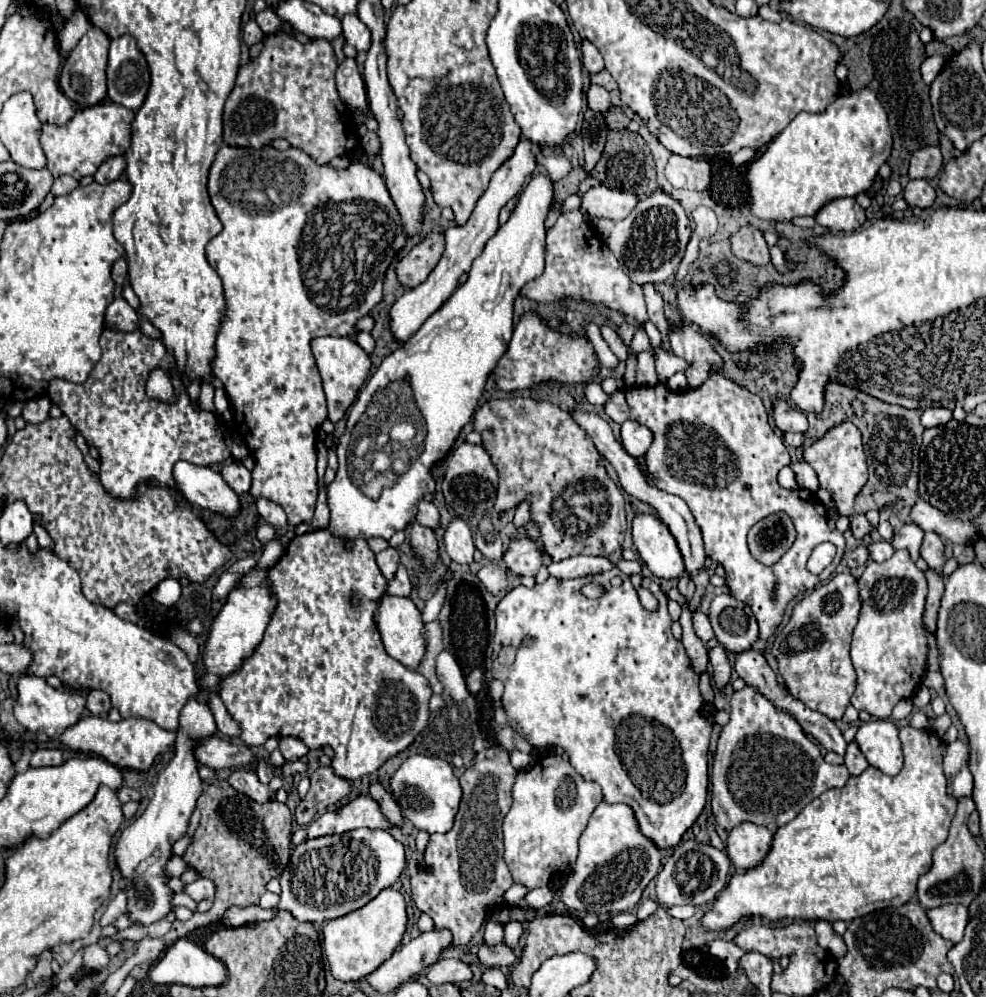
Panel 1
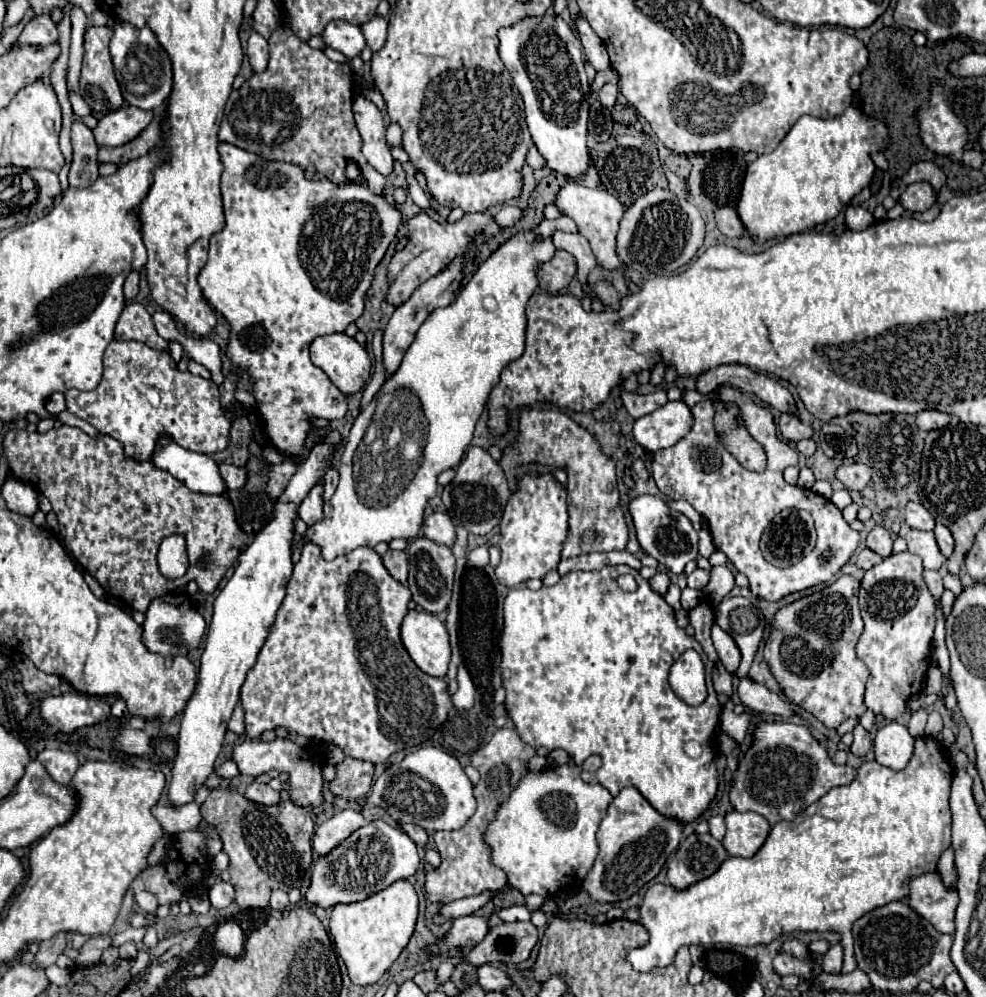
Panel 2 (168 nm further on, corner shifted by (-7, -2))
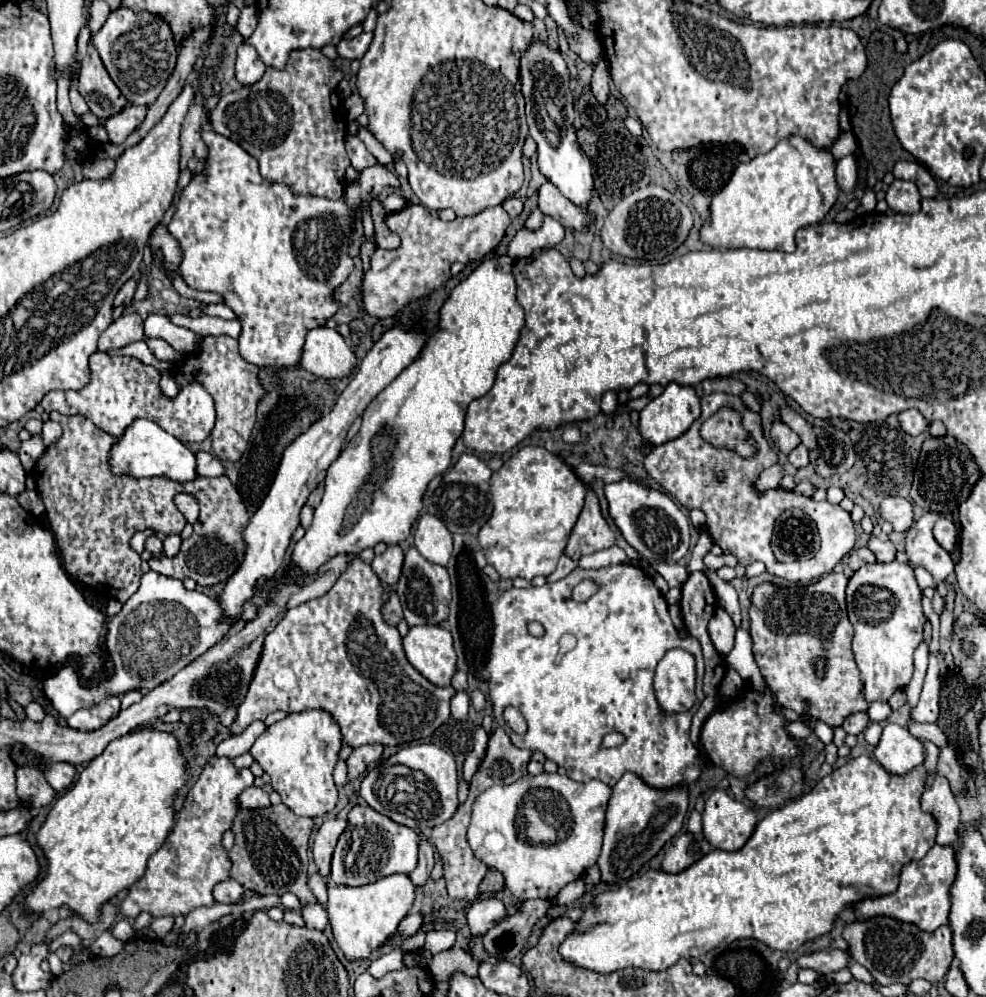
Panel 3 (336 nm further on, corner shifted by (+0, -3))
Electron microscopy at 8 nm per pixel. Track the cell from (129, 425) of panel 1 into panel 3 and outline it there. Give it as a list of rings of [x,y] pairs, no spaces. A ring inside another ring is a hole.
[[[96,352],[90,358],[90,372],[92,380],[82,390],[58,390],[46,394],[42,398],[42,406],[46,412],[60,412],[60,414],[80,414],[92,420],[100,430],[114,438],[122,438],[126,428],[136,418],[146,418],[162,426],[166,432],[176,432],[180,442],[204,442],[216,420],[214,402],[208,390],[198,382],[188,382],[180,388],[174,398],[164,396],[160,388],[160,374],[152,368],[142,364],[138,358],[132,356],[108,356],[104,352]]]

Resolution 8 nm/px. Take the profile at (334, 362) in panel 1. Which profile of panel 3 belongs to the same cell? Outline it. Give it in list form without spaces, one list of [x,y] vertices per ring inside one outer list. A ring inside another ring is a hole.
[[[314,328],[306,334],[300,366],[318,378],[340,380],[356,368],[354,350],[332,328]]]

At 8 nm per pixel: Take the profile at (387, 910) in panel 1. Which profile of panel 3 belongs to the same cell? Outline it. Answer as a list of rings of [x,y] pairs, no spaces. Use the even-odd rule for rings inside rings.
[[[392,874],[390,878],[380,878],[370,886],[328,886],[328,920],[336,944],[342,948],[350,962],[368,960],[372,952],[380,950],[398,930],[402,918],[414,906],[414,884],[406,874]]]

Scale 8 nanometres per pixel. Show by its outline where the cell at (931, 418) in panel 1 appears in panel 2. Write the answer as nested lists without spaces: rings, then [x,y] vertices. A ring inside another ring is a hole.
[[[921,411],[915,415],[917,417],[917,427],[921,431],[933,431],[933,429],[943,429],[949,425],[949,415],[941,411]]]

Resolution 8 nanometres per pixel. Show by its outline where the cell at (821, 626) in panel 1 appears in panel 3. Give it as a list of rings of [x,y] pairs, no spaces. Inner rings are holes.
[[[836,572],[808,588],[776,588],[764,582],[756,586],[750,608],[754,658],[768,688],[782,706],[798,714],[810,714],[830,728],[842,726],[848,716],[868,708],[862,698],[860,670],[850,648],[854,630],[846,614],[846,586],[848,578]]]

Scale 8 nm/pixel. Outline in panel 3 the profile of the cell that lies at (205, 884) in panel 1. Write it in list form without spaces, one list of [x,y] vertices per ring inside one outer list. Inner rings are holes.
[[[228,878],[228,880],[218,882],[218,884],[214,886],[212,896],[214,896],[216,902],[222,902],[222,904],[236,904],[236,902],[240,902],[240,898],[244,896],[244,890],[242,890],[242,886],[240,886],[236,880]]]

